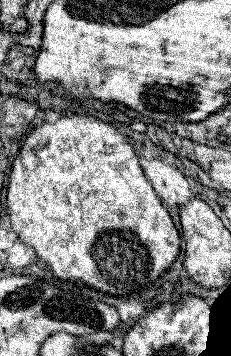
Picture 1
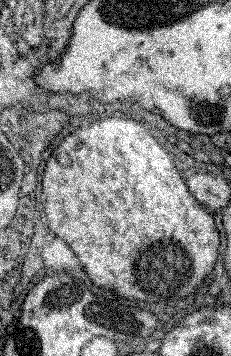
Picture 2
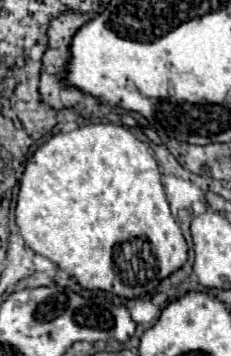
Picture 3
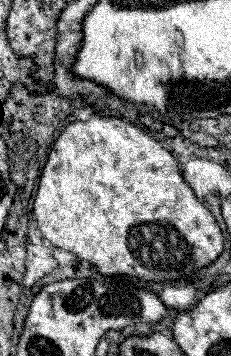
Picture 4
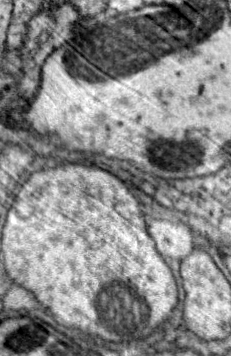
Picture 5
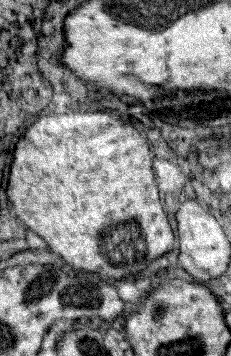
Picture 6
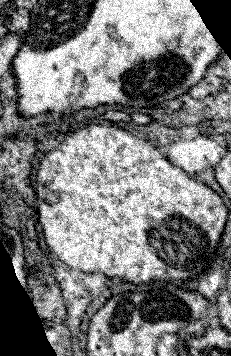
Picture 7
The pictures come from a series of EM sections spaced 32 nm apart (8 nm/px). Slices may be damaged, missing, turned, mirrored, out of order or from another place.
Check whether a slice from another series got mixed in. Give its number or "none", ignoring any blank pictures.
none

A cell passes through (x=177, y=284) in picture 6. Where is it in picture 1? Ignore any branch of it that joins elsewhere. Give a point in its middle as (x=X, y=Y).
(x=179, y=342)

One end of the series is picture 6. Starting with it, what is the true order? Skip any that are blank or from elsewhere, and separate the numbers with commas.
6, 3, 4, 7, 1, 5, 2

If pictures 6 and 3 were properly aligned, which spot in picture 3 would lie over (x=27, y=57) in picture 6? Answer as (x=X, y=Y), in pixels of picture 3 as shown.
(x=31, y=79)

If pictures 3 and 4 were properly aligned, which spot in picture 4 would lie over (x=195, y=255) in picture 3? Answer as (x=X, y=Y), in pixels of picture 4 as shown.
(x=229, y=241)

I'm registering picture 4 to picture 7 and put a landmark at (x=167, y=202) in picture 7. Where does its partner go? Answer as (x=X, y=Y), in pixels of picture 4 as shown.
(x=165, y=212)

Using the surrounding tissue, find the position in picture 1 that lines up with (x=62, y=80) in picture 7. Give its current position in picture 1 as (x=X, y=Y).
(x=84, y=56)

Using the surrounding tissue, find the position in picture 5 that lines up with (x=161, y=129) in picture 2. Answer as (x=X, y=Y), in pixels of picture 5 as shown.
(x=128, y=175)

